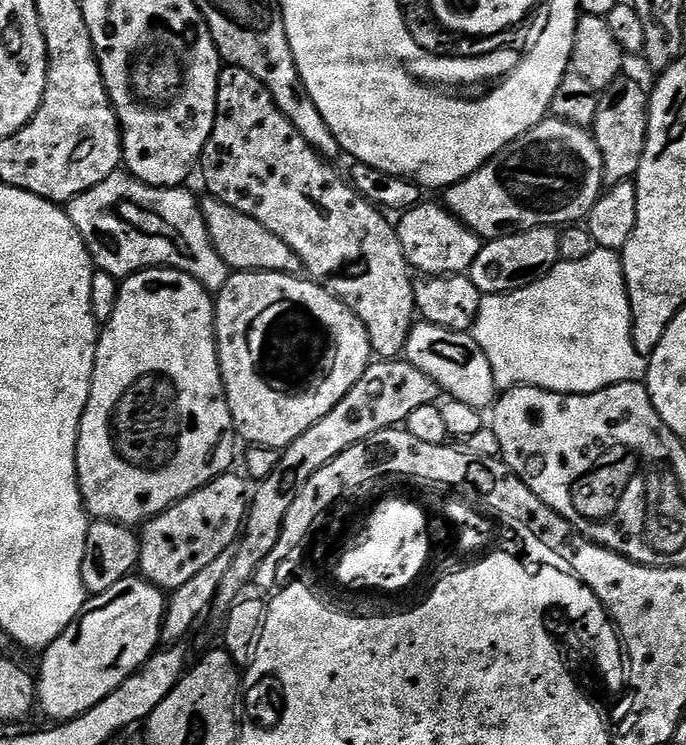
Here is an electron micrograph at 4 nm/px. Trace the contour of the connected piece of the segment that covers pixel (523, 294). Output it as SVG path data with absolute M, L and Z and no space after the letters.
M596 248L581 261L560 260L541 280L525 288L501 296L484 296L470 335L482 346L486 358L490 358L500 390L527 386L545 388L548 392L583 394L622 382L640 382L648 375L647 359L634 350L632 341L632 311L624 281L624 261L620 252L605 248Z

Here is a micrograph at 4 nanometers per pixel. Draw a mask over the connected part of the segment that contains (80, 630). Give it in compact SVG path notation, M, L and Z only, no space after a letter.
M139 574L127 576L122 582L110 586L110 590L85 600L84 609L76 620L66 626L66 630L51 646L43 649L44 661L38 671L39 711L44 711L52 722L72 720L114 694L114 690L118 690L126 678L139 672L153 652L161 647L165 607L165 593Z

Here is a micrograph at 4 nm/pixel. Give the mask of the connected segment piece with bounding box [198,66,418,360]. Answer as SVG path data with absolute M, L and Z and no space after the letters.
M235 66L221 67L220 85L216 95L214 130L206 142L204 155L200 157L198 165L198 172L204 175L204 184L208 187L207 195L211 199L221 200L222 203L228 204L234 210L262 222L262 226L266 226L266 230L270 230L270 234L278 234L278 238L282 238L282 242L286 242L286 246L290 246L290 250L294 250L294 254L298 254L303 271L317 284L321 284L327 292L337 296L357 316L362 322L362 326L366 326L366 334L370 338L373 353L382 360L395 360L404 356L404 347L408 341L408 335L412 333L412 325L418 316L416 299L414 298L414 290L416 289L414 273L402 254L402 246L393 221L391 219L388 221L387 218L389 219L389 217L377 205L371 204L369 200L361 196L352 187L351 183L345 177L343 180L332 167L333 165L329 161L309 146L306 138L302 138L302 134L298 134L298 130L290 122L290 118L286 118L286 114L282 114L282 110L278 110L270 90L266 90L266 86L262 82L258 82L258 78L254 78L254 74Z

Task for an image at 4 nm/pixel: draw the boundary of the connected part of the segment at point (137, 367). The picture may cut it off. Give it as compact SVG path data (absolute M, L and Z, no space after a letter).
M145 268L121 283L118 306L114 314L103 325L96 341L96 361L94 378L90 386L90 398L80 419L80 433L76 447L76 477L80 483L80 493L88 509L89 517L97 520L112 520L116 524L129 526L143 525L144 521L162 514L174 502L186 498L194 490L206 486L215 476L229 471L236 456L238 437L230 414L228 396L224 393L224 379L220 373L220 355L216 349L216 310L213 297L192 276L179 272L176 268Z

